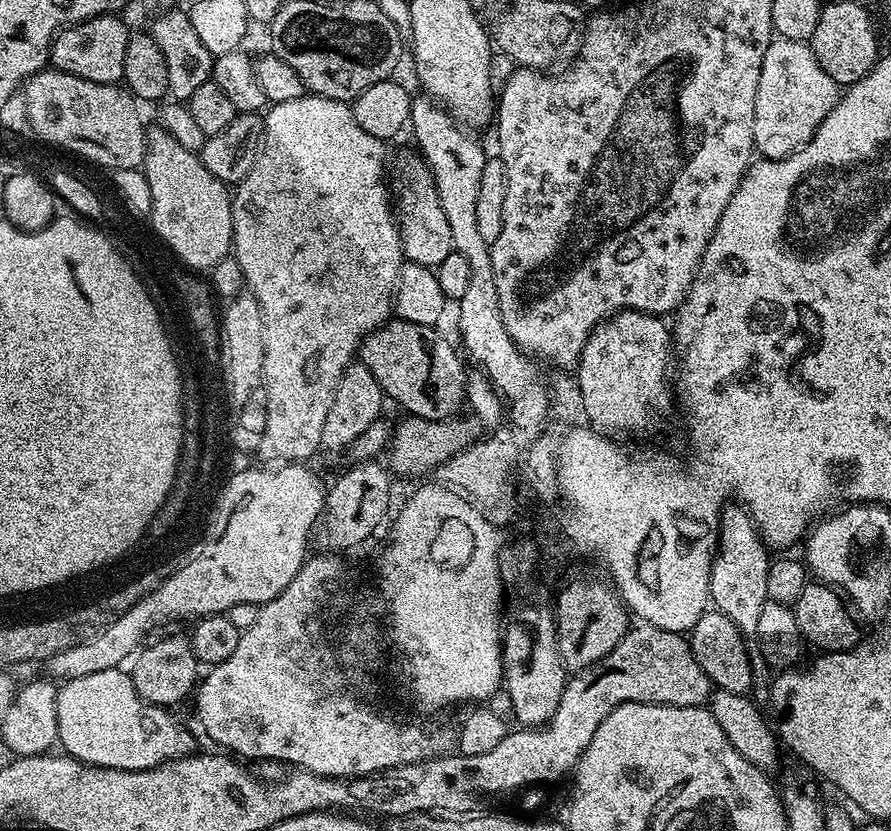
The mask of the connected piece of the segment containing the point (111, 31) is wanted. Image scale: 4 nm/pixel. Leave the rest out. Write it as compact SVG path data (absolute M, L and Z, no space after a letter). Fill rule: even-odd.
M108 13L61 29L53 39L49 52L51 67L98 83L117 83L124 74L126 46L132 35L131 29L120 18Z

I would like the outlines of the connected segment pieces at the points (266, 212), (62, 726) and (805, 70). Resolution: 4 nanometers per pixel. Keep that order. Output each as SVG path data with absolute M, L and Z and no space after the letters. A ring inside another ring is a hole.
M305 94L294 98L291 102L278 102L263 113L264 118L264 139L260 141L260 152L256 155L254 166L250 166L250 174L235 185L234 195L232 196L232 246L238 266L242 266L244 283L247 291L251 292L252 297L258 302L262 310L262 342L264 343L264 389L268 397L266 398L266 426L258 438L258 453L260 452L261 461L264 462L308 462L316 451L322 448L322 426L326 426L326 414L330 414L330 406L334 402L334 394L342 374L348 369L348 365L353 363L354 357L360 351L360 345L369 332L375 332L376 329L384 327L388 323L394 312L394 293L396 291L396 280L400 276L400 267L405 264L404 247L400 241L400 225L398 223L397 213L394 211L393 201L390 199L390 188L384 185L384 163L388 160L388 152L385 141L374 138L374 134L366 134L358 122L354 122L354 114L351 107L345 101L331 100L325 96L314 96Z
M120 668L98 670L86 678L65 680L56 693L58 744L67 755L94 768L141 772L197 751L196 740L171 716L167 707L144 701L131 675Z
M773 39L762 58L758 94L754 98L755 151L763 159L781 160L804 147L837 99L838 85L814 58L811 43Z

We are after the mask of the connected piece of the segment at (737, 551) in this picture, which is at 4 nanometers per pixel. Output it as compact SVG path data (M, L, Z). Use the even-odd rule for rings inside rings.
M736 502L729 503L720 513L720 539L716 557L712 559L708 595L715 611L726 614L745 638L756 636L762 606L769 601L769 563L770 549L756 529L748 509Z

